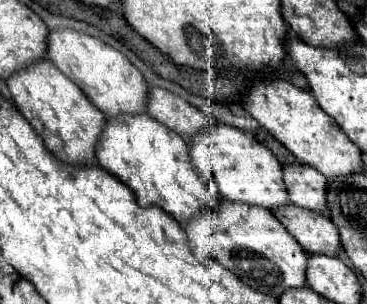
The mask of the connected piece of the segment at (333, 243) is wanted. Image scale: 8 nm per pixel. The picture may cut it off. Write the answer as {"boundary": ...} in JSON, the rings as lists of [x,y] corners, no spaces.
{"boundary":[[[289,204],[275,210],[275,216],[287,228],[287,232],[303,246],[309,254],[339,256],[341,240],[337,226],[323,214],[311,212]]]}

